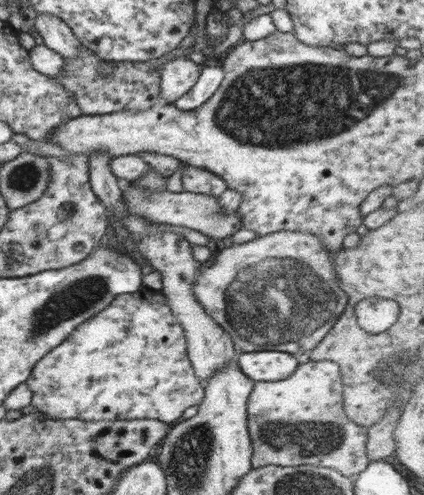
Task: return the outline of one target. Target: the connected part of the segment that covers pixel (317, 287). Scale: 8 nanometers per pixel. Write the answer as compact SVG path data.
M278 231L222 249L214 264L203 268L192 290L196 302L230 336L239 353L274 350L299 355L316 348L347 306L347 295L338 286L330 252L319 236L309 232Z

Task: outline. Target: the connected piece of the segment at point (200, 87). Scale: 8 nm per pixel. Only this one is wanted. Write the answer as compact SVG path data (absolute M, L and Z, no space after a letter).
M206 66L206 68L200 72L200 76L198 76L199 79L194 83L194 86L172 104L176 108L185 111L196 110L205 103L205 100L208 100L210 95L213 95L216 92L216 89L223 81L223 77L224 72L222 68Z

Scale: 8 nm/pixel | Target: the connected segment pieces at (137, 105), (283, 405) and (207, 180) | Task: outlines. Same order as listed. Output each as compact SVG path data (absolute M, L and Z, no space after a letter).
M82 47L77 57L64 58L64 76L54 78L75 98L75 103L82 115L103 115L122 110L144 112L150 107L162 103L161 74L153 65L148 66L140 61L118 63L108 76L100 76L102 65L113 65L114 61L105 61L93 50Z
M330 360L300 363L286 380L257 381L247 401L247 425L253 448L253 468L268 465L333 468L348 478L361 473L370 462L365 444L367 426L349 419L345 412L341 369Z
M182 162L186 167L182 175L183 190L196 194L210 195L218 198L227 188L222 177L204 168L196 168Z

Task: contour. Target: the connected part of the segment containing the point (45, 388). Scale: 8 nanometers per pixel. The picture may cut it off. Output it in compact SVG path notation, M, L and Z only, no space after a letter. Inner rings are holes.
M142 287L138 292L116 298L112 305L85 321L34 364L25 382L32 391L34 410L62 420L154 419L174 424L188 408L200 405L205 396L205 384L196 376L187 355L184 329L161 292Z

